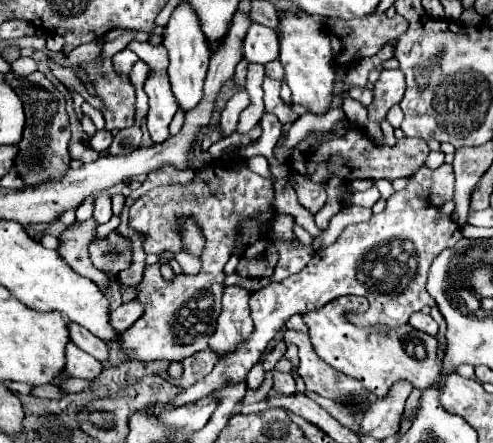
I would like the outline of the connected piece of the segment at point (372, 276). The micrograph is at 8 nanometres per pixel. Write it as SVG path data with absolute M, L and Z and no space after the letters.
M444 163L438 169L420 167L416 175L408 179L408 187L396 191L386 209L380 215L372 215L370 221L348 225L338 241L326 249L314 253L310 263L296 275L282 279L280 283L270 283L268 287L252 293L250 311L254 319L254 331L248 339L244 339L236 349L228 351L216 367L192 387L180 391L172 403L152 403L144 409L144 413L160 415L166 409L184 407L188 403L196 403L196 399L204 399L212 391L224 385L242 383L248 371L262 359L268 343L276 337L276 333L286 325L292 315L306 315L308 311L316 311L342 295L360 295L366 297L370 309L362 319L356 321L358 327L384 327L390 331L392 327L400 327L408 323L410 315L422 311L424 307L434 307L434 299L426 291L426 273L434 261L434 257L454 247L460 239L460 225L456 225L450 217L440 213L440 207L452 199L454 193L454 171L452 165Z

